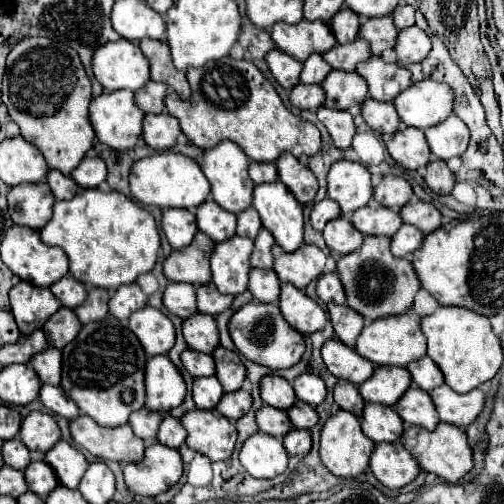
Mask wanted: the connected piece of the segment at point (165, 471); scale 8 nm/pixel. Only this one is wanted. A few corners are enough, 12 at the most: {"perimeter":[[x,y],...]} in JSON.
{"perimeter":[[151,444],[123,468],[137,496],[169,490],[183,472],[177,450]]}

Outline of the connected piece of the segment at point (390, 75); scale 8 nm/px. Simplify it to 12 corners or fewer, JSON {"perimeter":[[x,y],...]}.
{"perimeter":[[379,56],[361,62],[369,96],[391,102],[411,84],[411,72]]}

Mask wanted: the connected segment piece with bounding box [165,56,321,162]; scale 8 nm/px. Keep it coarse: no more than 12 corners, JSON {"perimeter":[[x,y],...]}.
{"perimeter":[[253,62],[187,70],[165,106],[191,144],[233,140],[255,162],[319,152]]}

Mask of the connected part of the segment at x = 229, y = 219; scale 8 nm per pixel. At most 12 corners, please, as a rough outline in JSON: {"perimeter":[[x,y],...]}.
{"perimeter":[[205,200],[197,226],[213,242],[235,234],[237,216]]}

